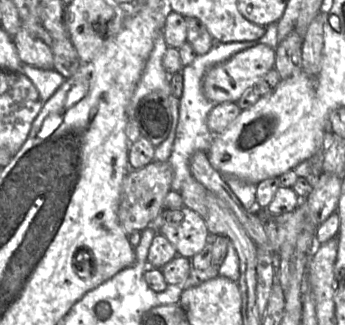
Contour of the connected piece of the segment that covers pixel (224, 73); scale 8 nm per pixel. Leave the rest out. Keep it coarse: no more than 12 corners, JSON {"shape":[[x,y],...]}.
{"shape":[[258,44],[212,66],[203,90],[214,105],[237,102],[275,66]]}

